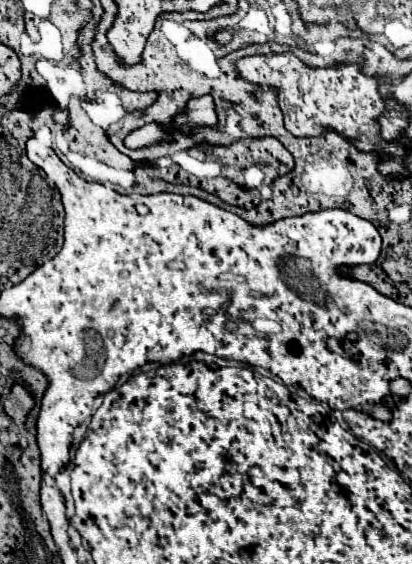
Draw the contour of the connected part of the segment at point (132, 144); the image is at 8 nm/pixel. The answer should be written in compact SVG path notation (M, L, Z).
M152 123L152 125L144 125L144 127L136 129L136 131L132 131L132 133L124 139L124 143L126 143L126 147L130 147L130 149L138 149L138 147L154 145L154 143L166 139L166 137L168 137L168 133L166 133L160 125Z

